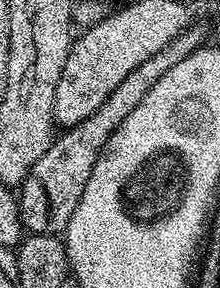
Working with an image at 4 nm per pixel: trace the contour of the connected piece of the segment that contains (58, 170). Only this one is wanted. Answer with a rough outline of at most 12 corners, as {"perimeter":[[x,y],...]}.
{"perimeter":[[195,22],[55,137],[18,190],[29,233],[65,231],[112,133],[201,47]]}

